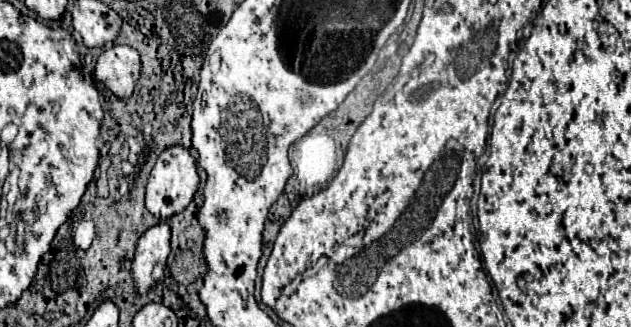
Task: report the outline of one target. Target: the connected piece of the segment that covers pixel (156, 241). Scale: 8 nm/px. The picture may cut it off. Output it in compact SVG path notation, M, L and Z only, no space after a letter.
M158 222L148 228L136 248L136 256L132 260L132 276L140 294L152 288L152 270L154 266L166 266L166 258L170 254L170 226L166 222Z

